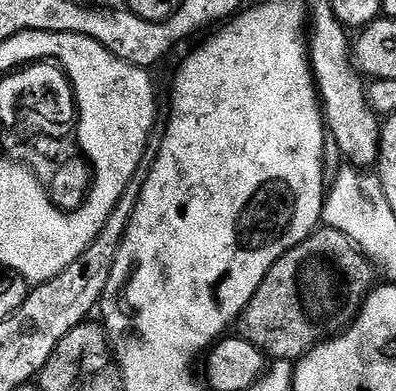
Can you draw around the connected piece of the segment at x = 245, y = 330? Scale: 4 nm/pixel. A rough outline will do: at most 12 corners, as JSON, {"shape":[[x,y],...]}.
{"shape":[[320,227],[273,263],[238,319],[268,358],[298,362],[344,332],[376,284]]}

